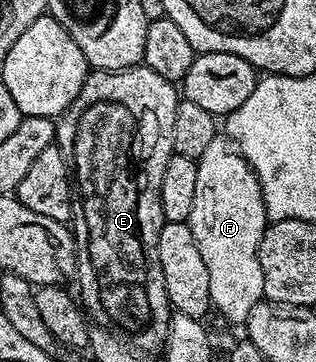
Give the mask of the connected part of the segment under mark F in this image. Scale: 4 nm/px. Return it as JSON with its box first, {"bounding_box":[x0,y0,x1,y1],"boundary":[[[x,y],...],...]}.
{"bounding_box":[189,138,269,325],"boundary":[[[217,138],[209,142],[209,150],[205,150],[205,154],[197,162],[197,194],[193,194],[193,210],[189,223],[193,238],[197,238],[199,243],[201,258],[205,258],[205,270],[209,270],[209,294],[214,311],[219,311],[229,323],[242,325],[249,318],[253,306],[257,306],[264,299],[259,247],[269,221],[259,179],[230,139]]]}

